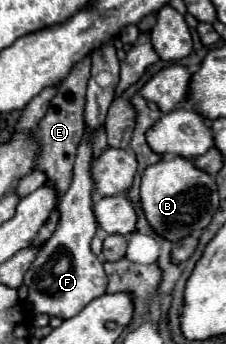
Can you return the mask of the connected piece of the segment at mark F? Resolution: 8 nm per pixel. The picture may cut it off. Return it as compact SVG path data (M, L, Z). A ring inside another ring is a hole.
M82 140L74 162L72 184L58 204L60 220L52 236L42 244L38 256L24 274L24 284L28 286L26 302L34 315L47 314L50 318L60 316L62 320L66 320L106 292L108 276L102 268L100 258L90 250L90 242L96 234L96 220L92 214L90 162L92 162L92 146L88 140Z

